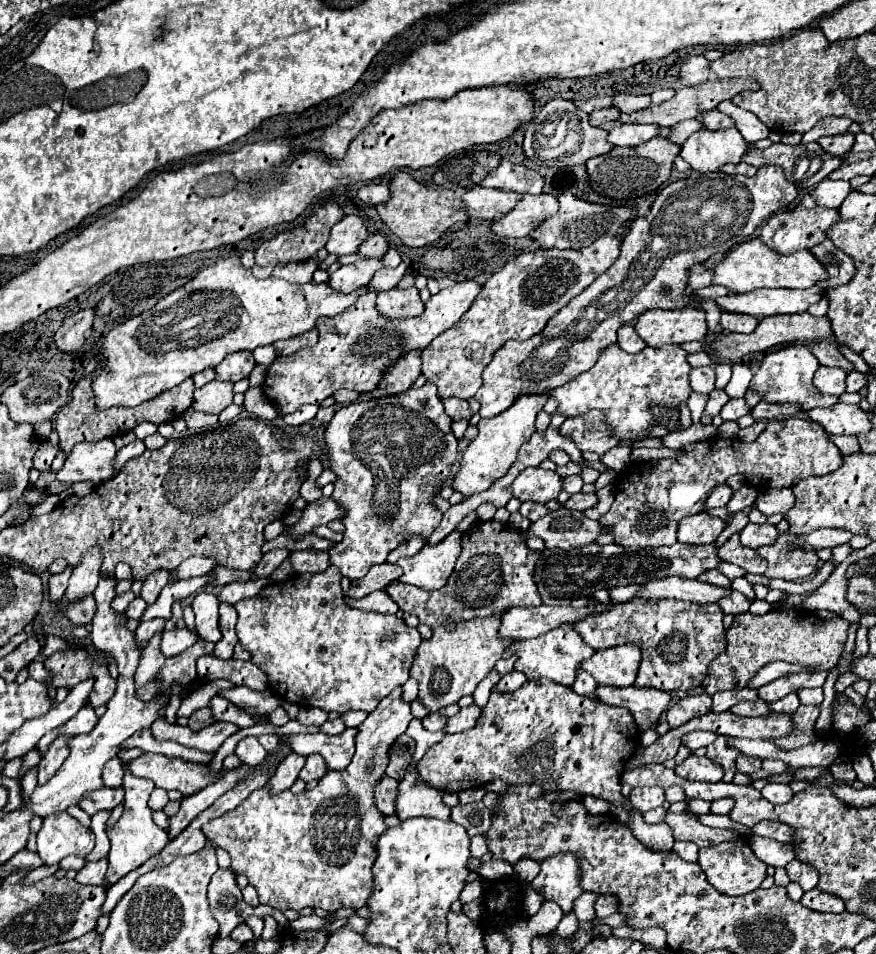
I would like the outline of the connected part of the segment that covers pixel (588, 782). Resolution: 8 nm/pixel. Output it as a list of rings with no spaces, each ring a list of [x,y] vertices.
[[[526,681],[520,689],[512,693],[492,691],[488,703],[482,707],[476,725],[468,731],[446,735],[442,741],[432,745],[428,753],[420,759],[418,773],[438,791],[448,793],[482,787],[492,779],[502,779],[506,783],[540,783],[546,791],[570,789],[580,795],[592,795],[616,805],[626,805],[632,815],[632,823],[628,827],[638,837],[638,841],[648,845],[648,849],[652,851],[672,851],[672,829],[666,823],[646,825],[642,821],[642,813],[638,809],[632,809],[632,803],[620,793],[620,775],[626,767],[626,761],[634,757],[638,741],[640,729],[626,709],[616,709],[596,699],[578,695],[570,687],[556,685],[554,681]]]

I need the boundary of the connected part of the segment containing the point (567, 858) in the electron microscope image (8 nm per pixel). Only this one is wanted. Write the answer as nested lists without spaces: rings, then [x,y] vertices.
[[[562,853],[542,861],[542,871],[532,881],[532,887],[544,897],[556,901],[564,915],[572,911],[574,899],[582,893],[580,889],[580,865],[572,853]]]

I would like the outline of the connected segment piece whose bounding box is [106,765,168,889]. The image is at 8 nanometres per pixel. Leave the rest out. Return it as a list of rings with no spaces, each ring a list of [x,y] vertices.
[[[124,765],[122,787],[126,791],[126,795],[124,795],[124,813],[116,821],[116,825],[106,831],[108,839],[112,843],[112,849],[110,849],[110,855],[108,855],[108,885],[106,885],[106,889],[110,885],[114,885],[116,881],[120,881],[120,877],[128,875],[132,869],[146,863],[150,857],[158,855],[168,843],[168,833],[152,821],[152,809],[148,807],[148,797],[154,791],[154,783],[148,781],[148,779],[134,777],[128,771],[128,765]]]

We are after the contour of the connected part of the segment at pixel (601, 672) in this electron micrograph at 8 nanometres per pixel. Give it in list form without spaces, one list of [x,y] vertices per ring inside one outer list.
[[[618,645],[596,651],[590,659],[582,661],[582,669],[588,671],[600,685],[628,687],[634,685],[640,665],[638,645]]]

